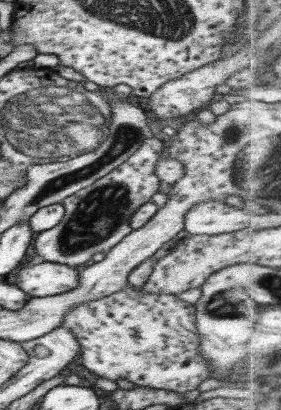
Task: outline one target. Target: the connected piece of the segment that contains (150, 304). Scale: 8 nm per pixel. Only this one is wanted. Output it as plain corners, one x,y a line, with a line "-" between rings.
127,284
114,294
73,306
65,314
61,326
75,334
81,348
81,364
93,374
92,378
112,381
124,378
136,387
148,386
180,394
196,389
202,380
208,378
207,360
198,354
201,337
194,326
194,315
193,304
180,301
176,294
150,294
142,292
138,286

